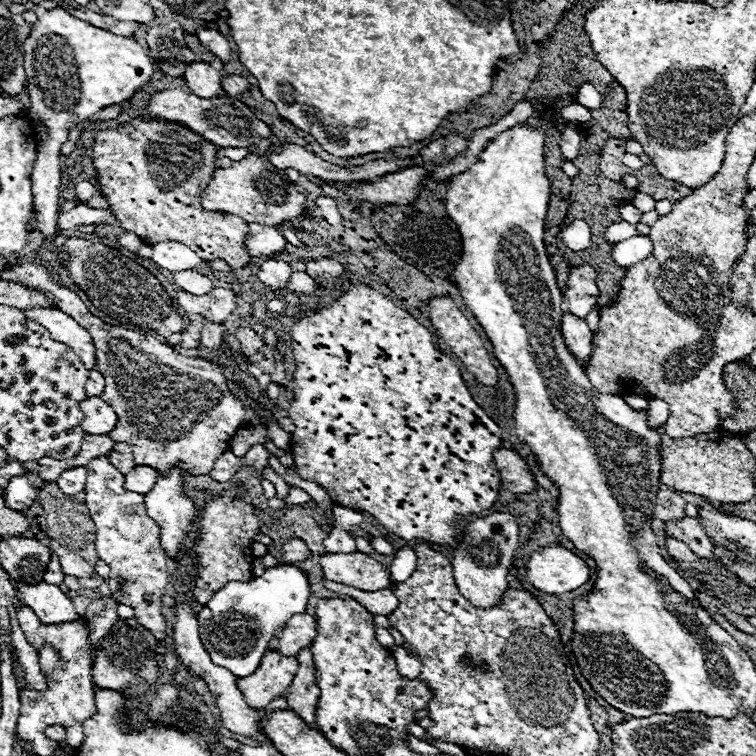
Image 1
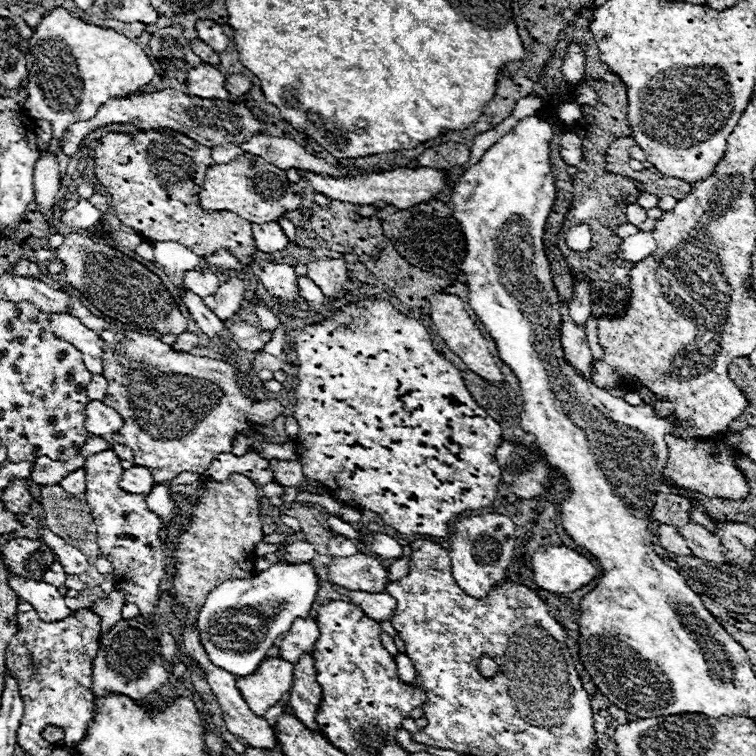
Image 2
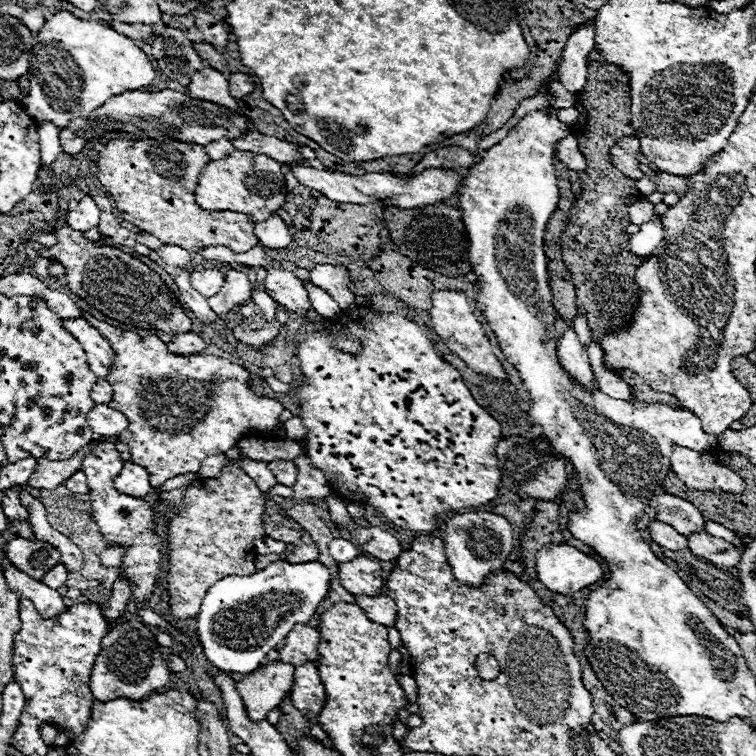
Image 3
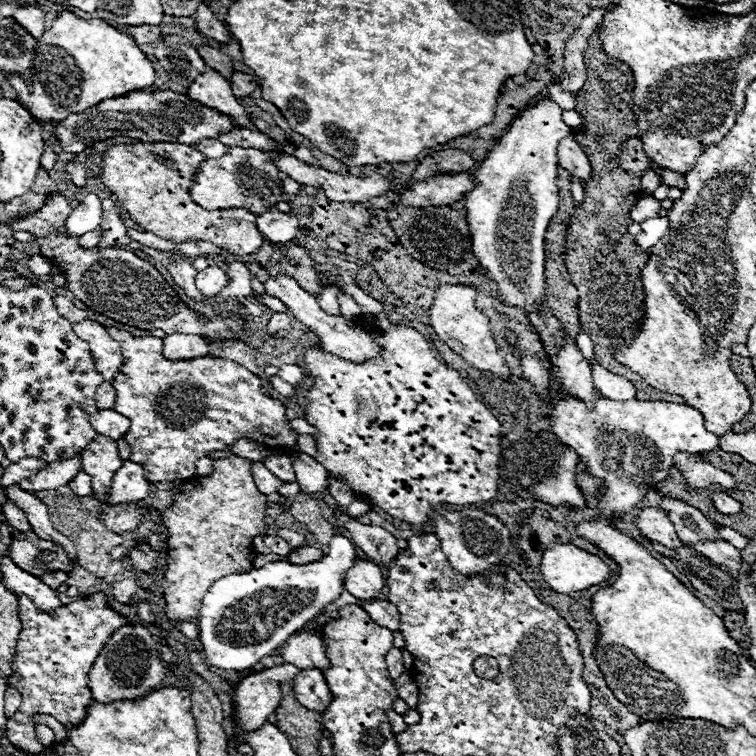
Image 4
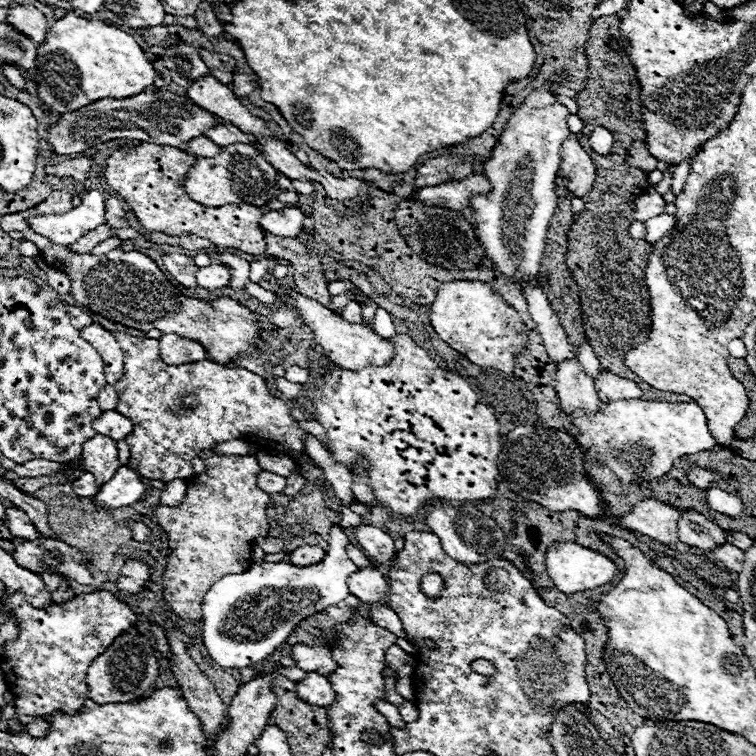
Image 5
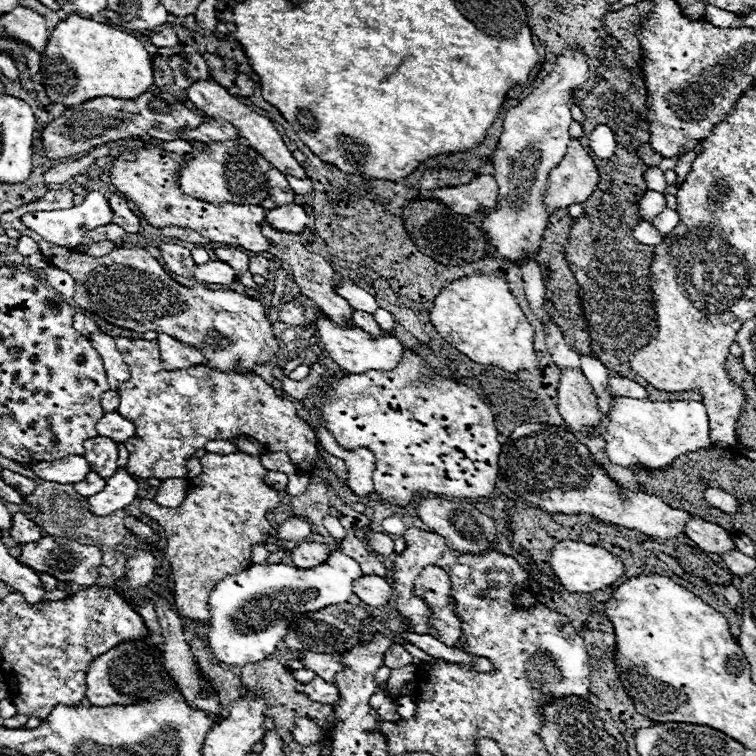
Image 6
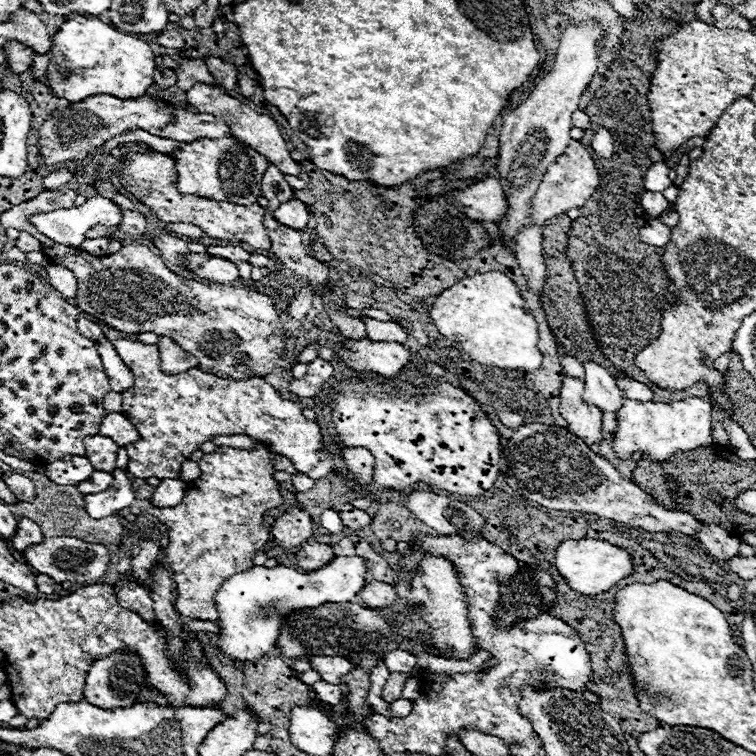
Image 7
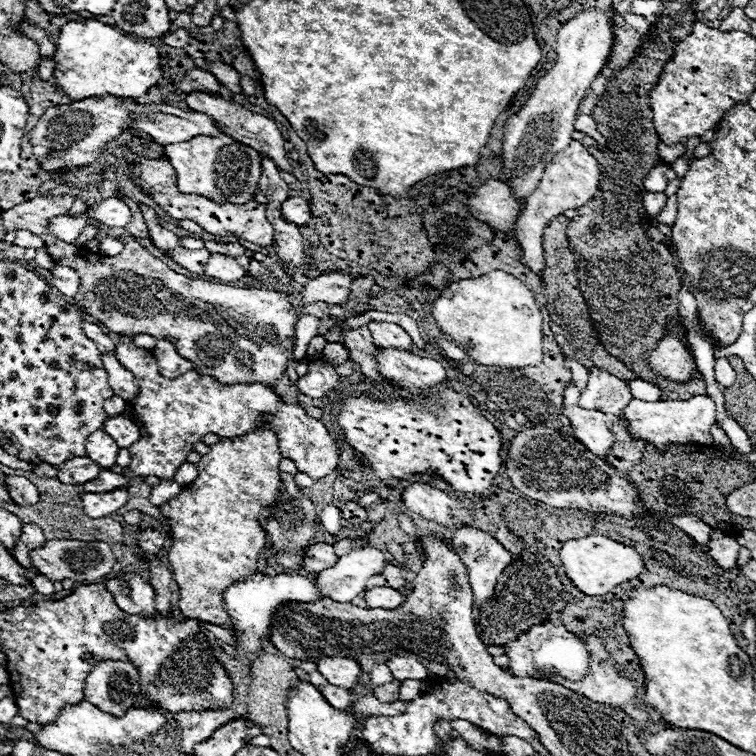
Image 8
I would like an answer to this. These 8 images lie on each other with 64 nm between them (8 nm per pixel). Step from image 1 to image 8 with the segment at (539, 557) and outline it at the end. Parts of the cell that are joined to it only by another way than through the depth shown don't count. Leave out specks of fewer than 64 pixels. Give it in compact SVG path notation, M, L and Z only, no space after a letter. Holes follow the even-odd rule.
M600 534L564 542L560 548L560 564L562 564L562 570L566 572L566 576L572 580L572 584L588 596L608 594L618 584L632 580L644 572L644 562L634 548L624 546L616 540L600 536Z

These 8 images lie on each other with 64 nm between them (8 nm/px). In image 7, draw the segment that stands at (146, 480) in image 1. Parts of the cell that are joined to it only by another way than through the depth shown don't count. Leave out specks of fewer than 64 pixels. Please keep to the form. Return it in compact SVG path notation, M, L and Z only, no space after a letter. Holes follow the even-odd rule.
M116 468L112 473L114 476L114 486L110 490L104 490L100 494L88 494L86 500L86 512L92 518L106 518L116 514L122 508L128 508L134 502L134 488L132 482L128 480L126 472Z

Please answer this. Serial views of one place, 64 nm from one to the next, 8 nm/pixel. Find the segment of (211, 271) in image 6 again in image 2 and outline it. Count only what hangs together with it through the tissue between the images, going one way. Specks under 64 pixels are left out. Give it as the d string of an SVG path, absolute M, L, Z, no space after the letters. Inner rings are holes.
M198 270L184 272L182 282L190 292L194 292L194 294L198 294L202 298L214 294L216 288L220 286L220 280L218 280L218 276L214 272L202 272L202 270L200 272Z

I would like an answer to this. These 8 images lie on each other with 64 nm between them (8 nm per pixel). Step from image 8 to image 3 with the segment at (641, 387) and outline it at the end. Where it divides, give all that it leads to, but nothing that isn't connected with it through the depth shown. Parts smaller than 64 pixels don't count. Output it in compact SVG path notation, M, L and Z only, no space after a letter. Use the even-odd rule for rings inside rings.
M590 340L590 346L588 346L588 354L590 354L590 362L592 362L592 371L596 376L596 386L606 392L608 396L612 398L618 398L618 400L628 400L632 394L630 394L630 386L616 374L608 372L602 368L602 362L600 362L600 356L598 356L598 344L594 340Z

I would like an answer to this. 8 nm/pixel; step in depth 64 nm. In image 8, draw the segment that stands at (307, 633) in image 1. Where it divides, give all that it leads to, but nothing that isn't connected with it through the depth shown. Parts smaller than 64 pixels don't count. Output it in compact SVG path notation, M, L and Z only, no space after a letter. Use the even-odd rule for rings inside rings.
M340 656L320 658L316 662L316 668L330 684L342 686L346 690L356 688L360 682L360 674L362 674L362 668L358 662L348 660L348 658L340 658Z

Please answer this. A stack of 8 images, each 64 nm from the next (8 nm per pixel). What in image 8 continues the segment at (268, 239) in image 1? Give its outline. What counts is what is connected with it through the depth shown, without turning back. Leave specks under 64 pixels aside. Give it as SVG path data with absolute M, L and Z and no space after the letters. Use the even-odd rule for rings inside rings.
M290 196L284 204L282 204L282 210L280 210L282 218L286 218L286 222L294 222L296 226L304 226L308 224L312 212L310 212L310 204L300 198L300 196Z

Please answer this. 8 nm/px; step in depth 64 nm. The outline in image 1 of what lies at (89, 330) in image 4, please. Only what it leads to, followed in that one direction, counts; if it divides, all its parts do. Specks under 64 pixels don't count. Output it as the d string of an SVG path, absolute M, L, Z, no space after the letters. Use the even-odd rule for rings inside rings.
M28 308L26 318L34 318L34 322L46 326L46 330L50 330L50 338L66 342L66 346L70 346L74 354L78 354L78 358L88 370L96 368L92 338L82 326L76 324L72 316L54 308Z

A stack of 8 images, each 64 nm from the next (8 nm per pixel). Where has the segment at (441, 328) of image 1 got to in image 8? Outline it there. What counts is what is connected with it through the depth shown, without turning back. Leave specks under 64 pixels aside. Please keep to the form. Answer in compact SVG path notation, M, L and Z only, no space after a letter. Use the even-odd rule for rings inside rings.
M494 270L476 278L466 278L450 284L442 290L440 298L434 302L432 316L436 326L448 334L454 342L462 344L466 354L484 366L500 366L500 368L524 368L538 366L542 362L542 316L536 306L532 292L512 274L504 270Z

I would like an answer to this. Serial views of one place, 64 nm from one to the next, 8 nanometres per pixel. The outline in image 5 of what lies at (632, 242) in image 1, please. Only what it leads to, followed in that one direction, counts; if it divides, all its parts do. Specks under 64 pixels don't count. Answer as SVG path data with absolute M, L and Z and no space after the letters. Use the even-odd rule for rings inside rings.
M660 214L660 216L654 216L654 218L646 220L644 224L646 224L646 238L644 240L648 244L656 244L674 226L674 216Z

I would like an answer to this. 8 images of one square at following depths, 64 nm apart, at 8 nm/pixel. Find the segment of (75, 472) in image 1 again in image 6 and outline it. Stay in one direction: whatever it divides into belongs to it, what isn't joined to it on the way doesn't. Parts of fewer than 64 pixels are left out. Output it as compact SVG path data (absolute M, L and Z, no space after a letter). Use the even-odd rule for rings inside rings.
M88 472L88 476L82 480L82 482L76 482L74 484L74 490L80 494L80 496L90 496L90 494L96 494L98 490L102 490L106 486L106 480L100 478L98 474L94 472Z

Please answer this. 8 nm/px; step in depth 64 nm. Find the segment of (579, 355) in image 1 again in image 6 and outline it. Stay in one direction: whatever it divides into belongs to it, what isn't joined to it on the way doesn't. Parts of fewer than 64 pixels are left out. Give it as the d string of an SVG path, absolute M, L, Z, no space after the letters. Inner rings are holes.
M562 370L562 378L558 382L558 412L574 430L584 436L592 436L590 428L600 422L600 410L596 406L596 398L590 382L582 374L582 370Z

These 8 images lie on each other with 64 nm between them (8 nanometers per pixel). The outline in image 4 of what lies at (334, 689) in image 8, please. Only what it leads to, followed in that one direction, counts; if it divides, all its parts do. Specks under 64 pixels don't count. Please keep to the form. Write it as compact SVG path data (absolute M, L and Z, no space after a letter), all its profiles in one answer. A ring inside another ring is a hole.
M306 668L300 670L294 678L294 698L302 702L308 710L318 710L324 712L326 706L330 704L330 690L328 684L318 668Z

